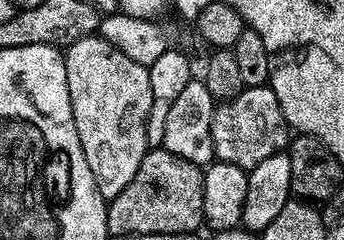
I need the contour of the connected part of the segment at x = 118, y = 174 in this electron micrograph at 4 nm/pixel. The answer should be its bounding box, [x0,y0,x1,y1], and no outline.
[63,34,153,202]

